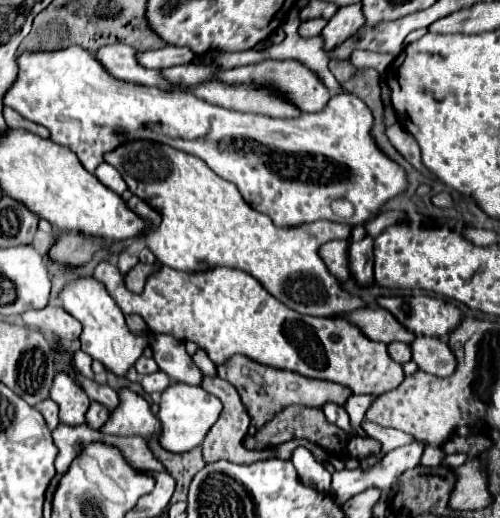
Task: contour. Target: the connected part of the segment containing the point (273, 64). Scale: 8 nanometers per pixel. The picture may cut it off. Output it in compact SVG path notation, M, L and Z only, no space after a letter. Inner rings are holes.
M264 59L264 61L254 63L254 65L224 69L216 77L228 79L232 83L236 79L272 79L272 83L280 83L280 87L284 87L284 91L288 91L288 95L292 95L292 99L296 99L296 107L300 107L304 113L322 111L326 107L326 103L330 101L330 93L324 87L322 79L312 69L308 69L304 63L300 63L298 59Z

